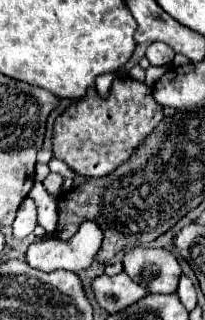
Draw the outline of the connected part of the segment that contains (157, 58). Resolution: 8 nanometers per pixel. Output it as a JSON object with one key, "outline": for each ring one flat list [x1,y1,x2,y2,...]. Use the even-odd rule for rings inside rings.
{"outline":[[151,43,145,51,145,57,151,61,151,65,167,65,173,61,175,51,165,43]]}

